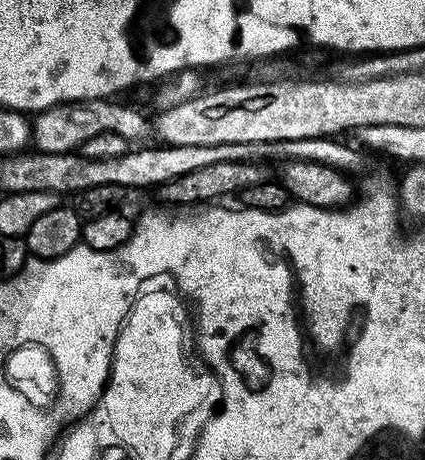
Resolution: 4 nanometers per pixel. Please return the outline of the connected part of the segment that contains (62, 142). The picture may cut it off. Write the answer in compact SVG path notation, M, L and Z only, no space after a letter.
M118 100L102 101L70 101L68 105L55 105L52 109L44 109L36 113L30 126L30 140L34 148L41 153L69 153L78 150L91 137L102 132L116 132L128 139L135 139L143 132L148 132L149 123L135 109L127 105L118 105Z

